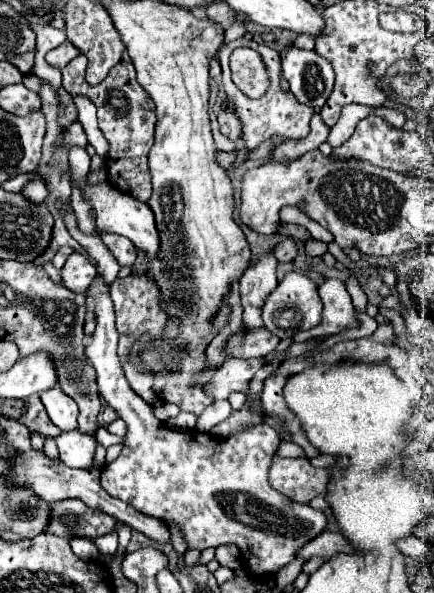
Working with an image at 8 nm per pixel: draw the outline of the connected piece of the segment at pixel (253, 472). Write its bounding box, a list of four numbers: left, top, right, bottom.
[86,274,326,576]

